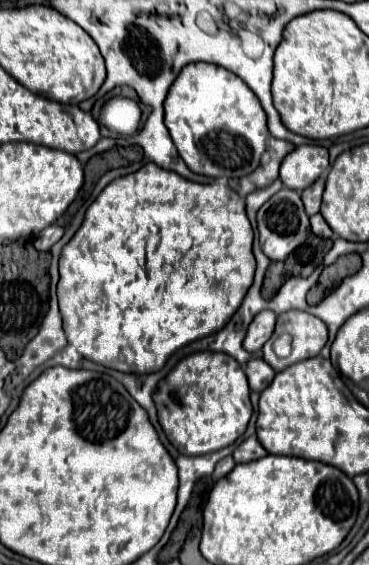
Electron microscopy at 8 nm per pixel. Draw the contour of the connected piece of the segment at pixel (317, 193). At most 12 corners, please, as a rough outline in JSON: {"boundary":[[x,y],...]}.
{"boundary":[[325,176],[301,192],[309,216],[319,212]]}

